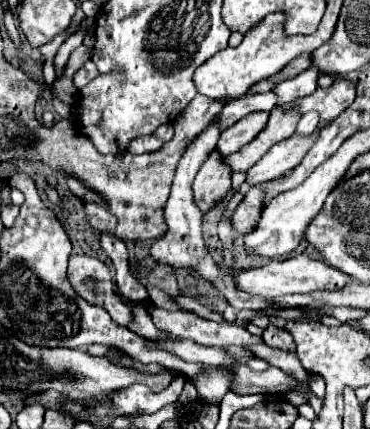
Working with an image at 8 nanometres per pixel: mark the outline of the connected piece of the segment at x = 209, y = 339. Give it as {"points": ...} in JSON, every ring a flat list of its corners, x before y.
{"points":[[154,306,148,312,156,324,156,328,170,332,178,338,186,338,186,340,194,340,202,346,242,346,242,348,250,348,256,344,264,344,262,336,254,336,250,334,246,328,242,326,230,326,230,324,218,324,212,320,204,320,196,314,190,312,166,312,164,308]]}

